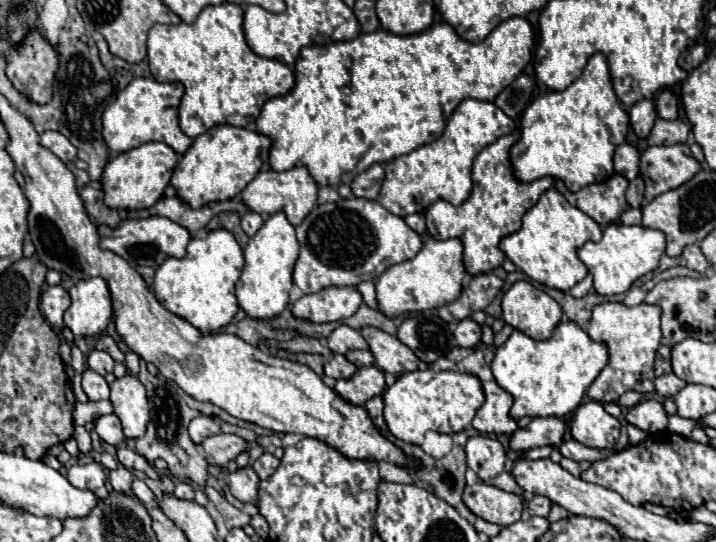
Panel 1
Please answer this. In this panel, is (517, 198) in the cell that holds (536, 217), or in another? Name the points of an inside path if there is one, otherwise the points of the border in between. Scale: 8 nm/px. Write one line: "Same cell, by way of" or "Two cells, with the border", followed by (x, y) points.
Two cells, with the border (507, 258), (504, 253), (499, 252), (499, 242), (504, 237), (520, 230), (526, 211), (534, 207), (538, 199), (554, 185)

